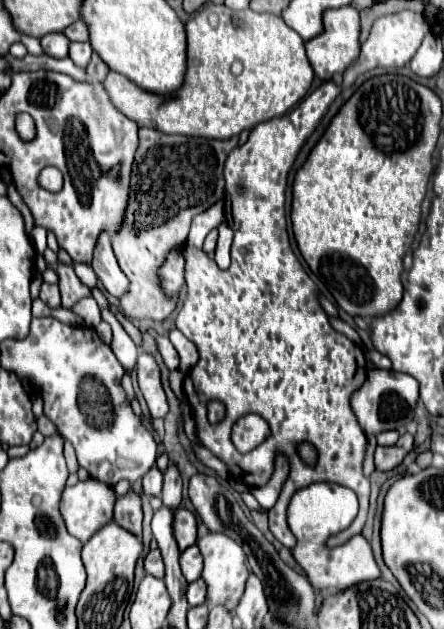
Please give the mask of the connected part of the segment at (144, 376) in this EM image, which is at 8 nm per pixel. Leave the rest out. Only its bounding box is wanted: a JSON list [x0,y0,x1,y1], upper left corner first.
[137,351,169,419]

